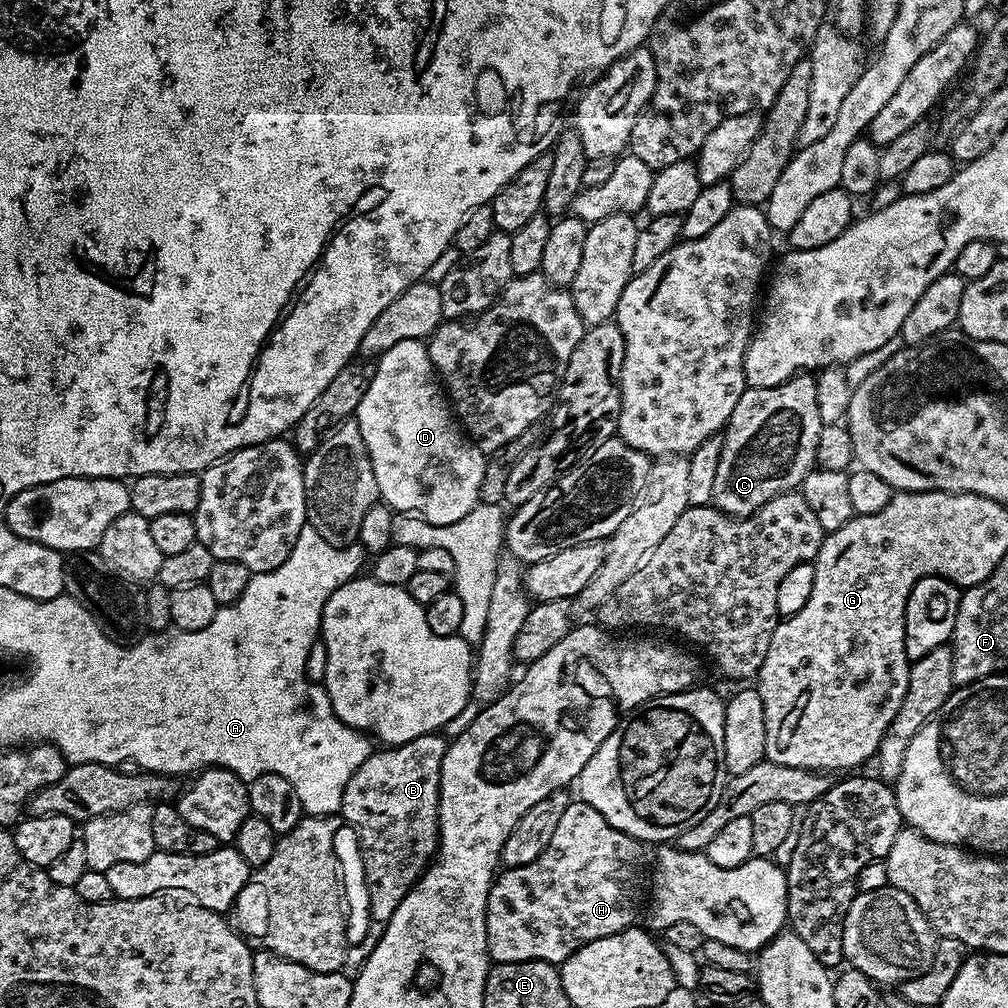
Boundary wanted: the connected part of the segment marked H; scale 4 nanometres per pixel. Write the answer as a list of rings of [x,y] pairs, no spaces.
[[[573,799],[550,838],[550,846],[534,862],[517,868],[505,867],[493,879],[486,906],[489,957],[498,964],[541,960],[559,966],[582,946],[633,927],[636,915],[642,912],[640,891],[646,888],[644,848],[641,841],[610,826],[594,806]]]

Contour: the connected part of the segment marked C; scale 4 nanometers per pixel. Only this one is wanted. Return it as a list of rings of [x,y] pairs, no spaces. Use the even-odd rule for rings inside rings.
[[[809,373],[792,376],[776,387],[747,387],[738,400],[723,432],[722,458],[718,458],[718,474],[714,477],[712,504],[728,516],[749,516],[778,494],[799,489],[816,462],[818,436],[823,424],[816,404],[816,379]]]

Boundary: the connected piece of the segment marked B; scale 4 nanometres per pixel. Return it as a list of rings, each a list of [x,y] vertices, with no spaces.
[[[440,732],[422,734],[422,738],[414,738],[405,744],[384,746],[373,751],[372,755],[354,770],[354,778],[346,782],[346,790],[342,794],[342,806],[339,815],[343,823],[356,831],[356,840],[360,843],[360,864],[364,867],[364,888],[368,891],[368,929],[360,941],[353,943],[346,954],[346,962],[342,969],[347,980],[353,981],[362,970],[366,958],[378,946],[390,918],[394,918],[394,910],[398,910],[398,902],[406,898],[406,894],[415,886],[425,868],[432,863],[436,849],[440,843],[440,775],[442,774],[442,758],[446,758],[449,746]]]

